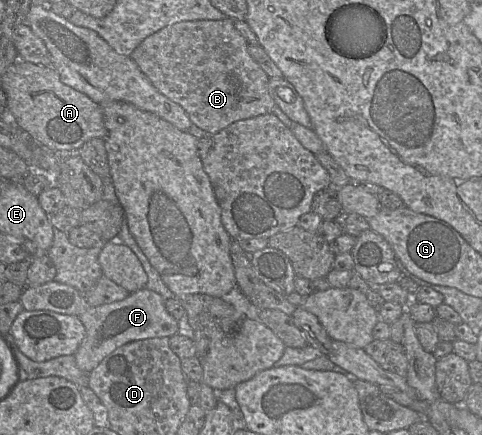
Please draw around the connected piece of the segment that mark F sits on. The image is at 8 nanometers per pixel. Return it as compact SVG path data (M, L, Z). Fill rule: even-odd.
M143 288L121 301L90 307L79 316L85 327L85 337L74 353L78 368L90 373L106 356L124 344L149 338L171 337L178 333L178 320L167 312L164 303L165 300L158 293Z

